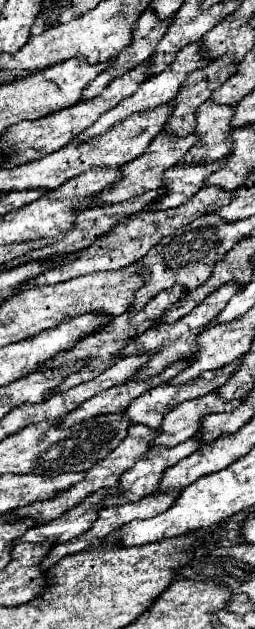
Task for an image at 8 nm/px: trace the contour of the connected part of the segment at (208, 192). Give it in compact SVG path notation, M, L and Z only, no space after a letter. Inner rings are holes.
M204 186L204 190L200 190L200 194L196 194L196 198L188 200L186 204L178 206L178 208L170 208L170 210L146 210L146 212L140 212L136 214L134 218L130 218L128 222L116 226L116 230L112 230L112 234L106 234L104 238L98 238L94 242L92 248L86 248L80 252L80 256L70 262L70 264L64 264L62 268L54 268L38 278L34 278L30 284L26 284L26 288L34 286L34 284L52 284L52 282L62 282L62 280L68 280L72 276L84 276L84 274L90 274L94 270L118 270L118 268L124 268L128 264L134 264L138 262L138 258L144 258L148 254L148 250L152 246L156 246L164 236L172 234L172 230L178 230L180 226L184 224L190 224L192 220L204 216L208 210L212 208L218 208L218 206L224 206L228 200L234 198L234 192L228 192L228 190L222 190L220 186Z

